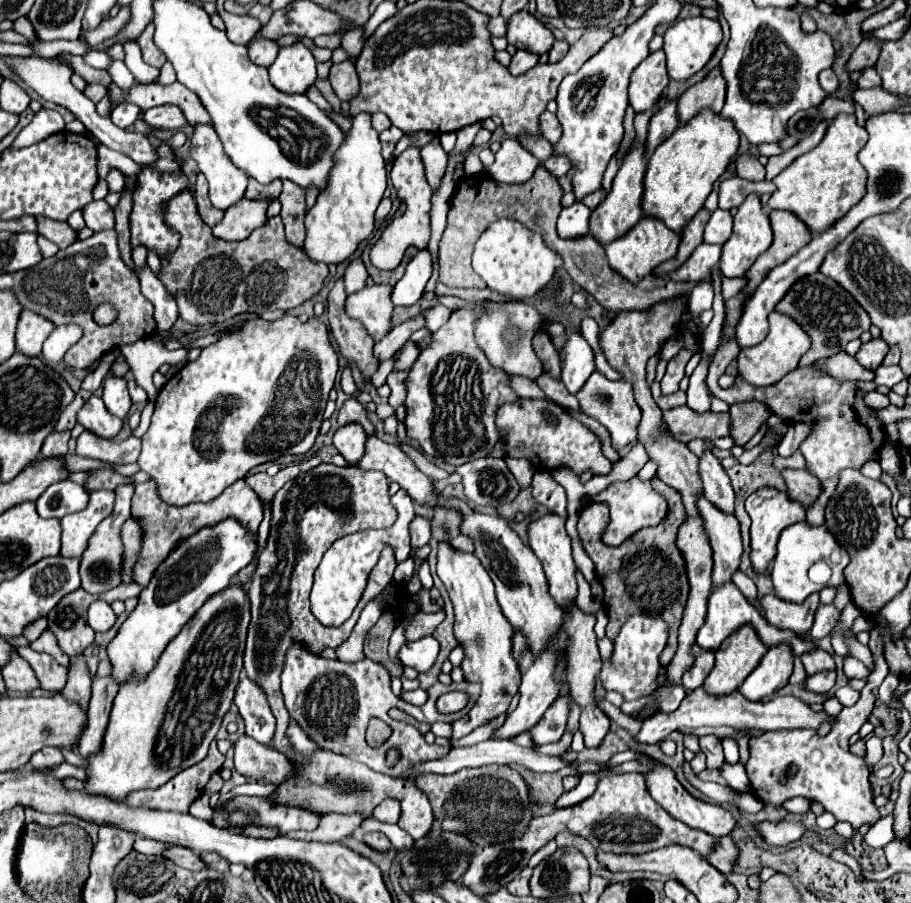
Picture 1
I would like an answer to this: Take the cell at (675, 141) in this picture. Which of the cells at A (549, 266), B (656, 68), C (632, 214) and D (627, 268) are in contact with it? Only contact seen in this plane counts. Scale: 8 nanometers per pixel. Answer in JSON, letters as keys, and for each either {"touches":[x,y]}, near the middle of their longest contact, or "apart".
{"A":"apart","B":"apart","C":{"touches":[643,186]},"D":{"touches":[663,222]}}

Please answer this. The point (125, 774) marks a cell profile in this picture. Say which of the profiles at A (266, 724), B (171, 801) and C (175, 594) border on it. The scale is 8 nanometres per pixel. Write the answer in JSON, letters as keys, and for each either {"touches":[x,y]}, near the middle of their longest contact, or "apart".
{"A":{"touches":[236,687]},"B":{"touches":[174,776]},"C":{"touches":[178,634]}}

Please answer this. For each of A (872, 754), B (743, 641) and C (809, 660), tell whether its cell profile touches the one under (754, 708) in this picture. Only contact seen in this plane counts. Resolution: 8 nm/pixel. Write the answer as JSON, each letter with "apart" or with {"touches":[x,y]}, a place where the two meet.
{"A":"apart","B":{"touches":[718,695]},"C":"apart"}

